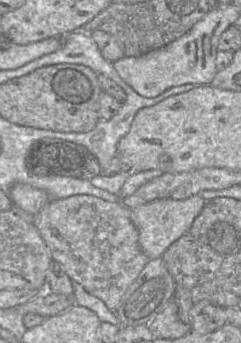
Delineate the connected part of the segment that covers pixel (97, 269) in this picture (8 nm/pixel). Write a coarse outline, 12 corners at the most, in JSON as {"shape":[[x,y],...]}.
{"shape":[[91,195],[33,218],[54,261],[116,311],[149,261],[132,212]]}

